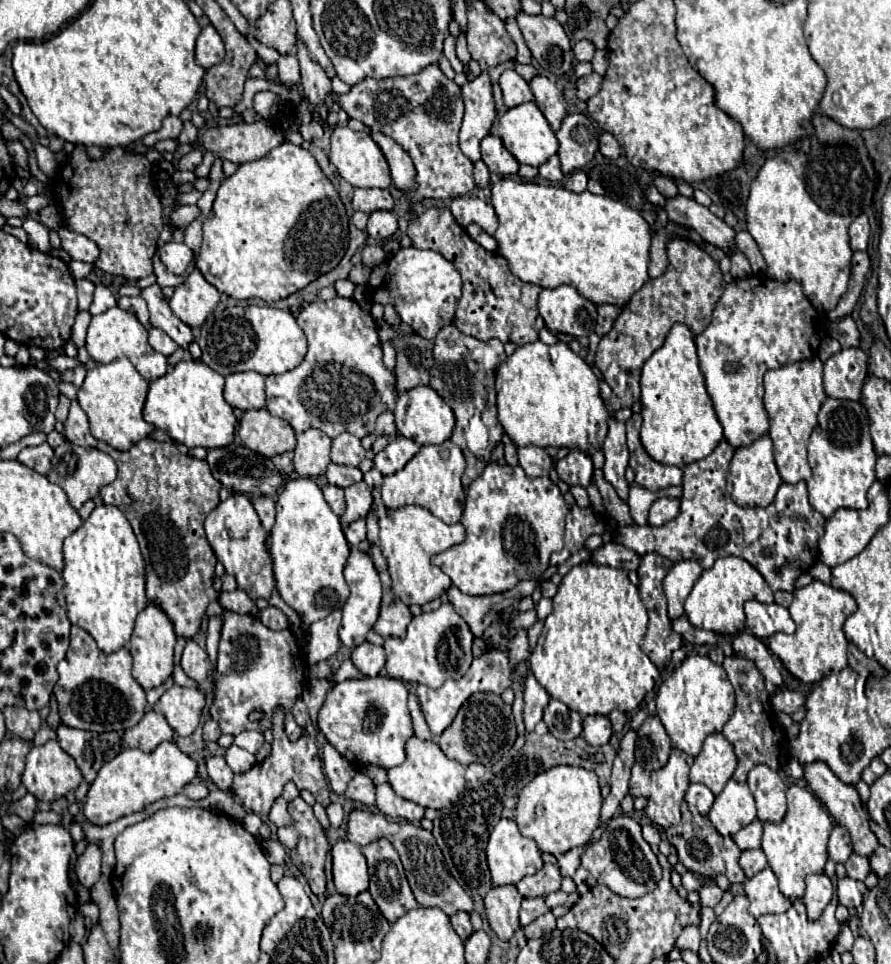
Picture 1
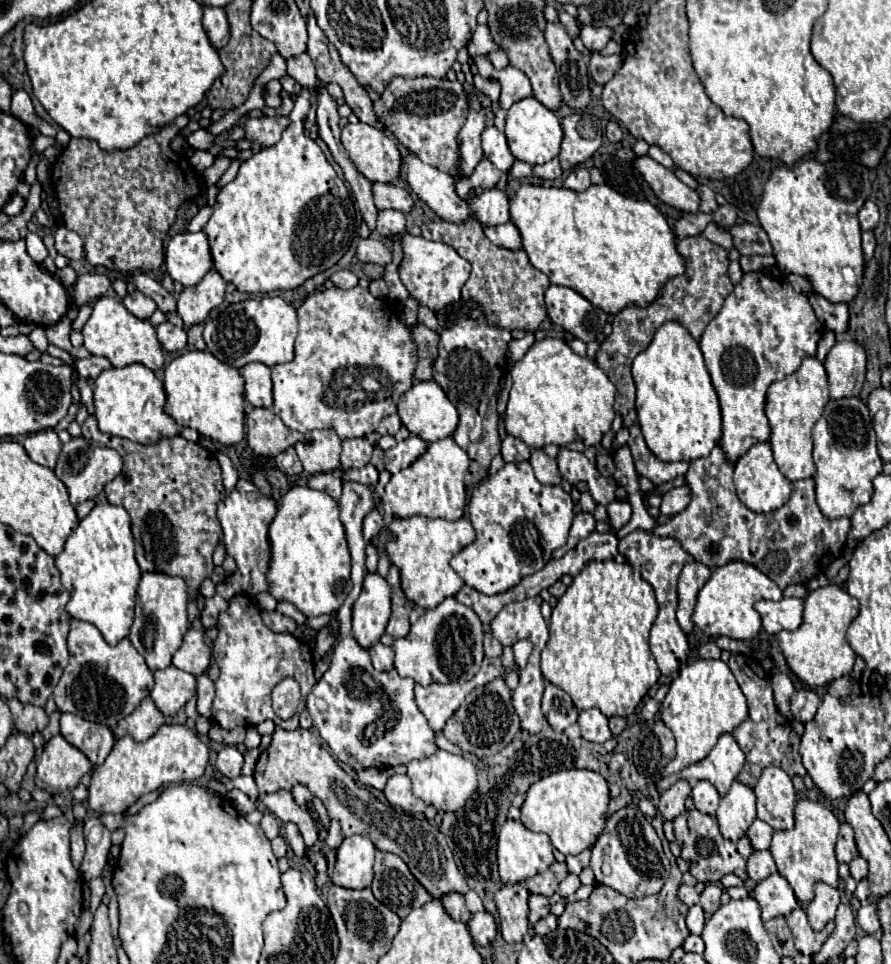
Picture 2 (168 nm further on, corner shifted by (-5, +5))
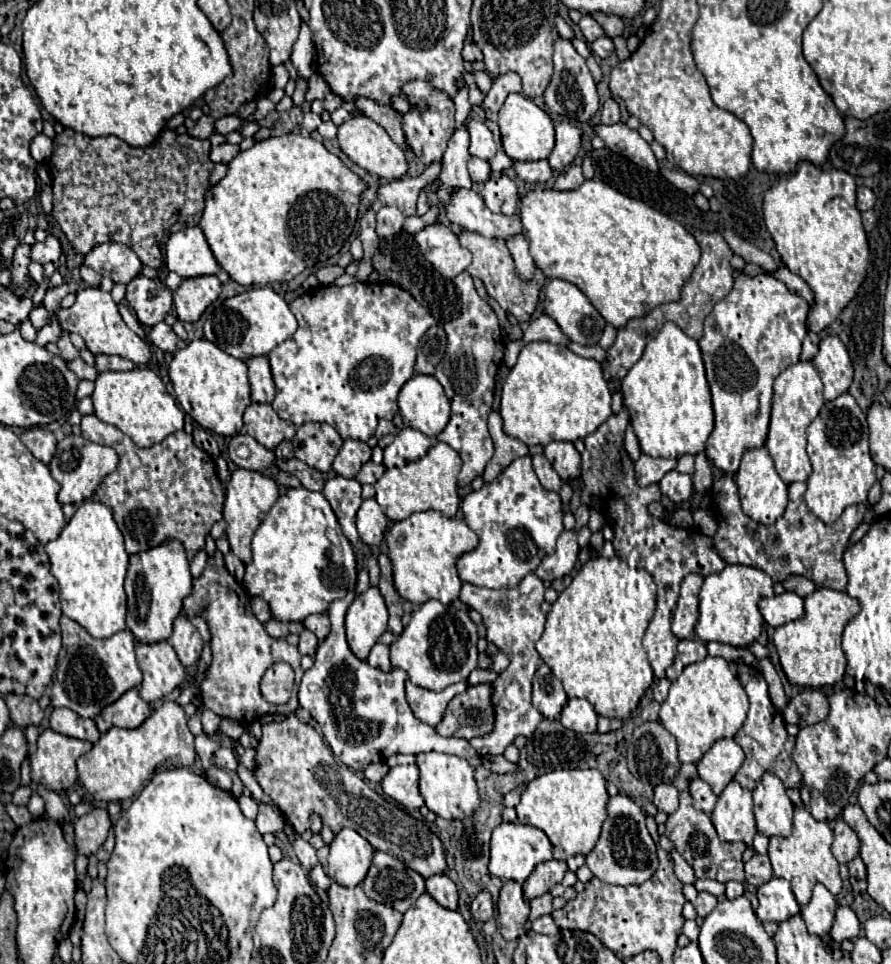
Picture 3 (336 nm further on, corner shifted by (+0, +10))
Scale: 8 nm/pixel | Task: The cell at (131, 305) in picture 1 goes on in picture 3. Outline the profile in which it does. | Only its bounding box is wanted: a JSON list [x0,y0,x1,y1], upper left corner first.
[126,275,172,327]

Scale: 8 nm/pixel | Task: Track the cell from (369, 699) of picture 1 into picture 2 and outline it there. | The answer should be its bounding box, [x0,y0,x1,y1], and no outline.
[307,482,437,772]

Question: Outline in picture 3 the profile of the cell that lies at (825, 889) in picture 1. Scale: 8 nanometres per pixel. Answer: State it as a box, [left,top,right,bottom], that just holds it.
[800,883,836,937]

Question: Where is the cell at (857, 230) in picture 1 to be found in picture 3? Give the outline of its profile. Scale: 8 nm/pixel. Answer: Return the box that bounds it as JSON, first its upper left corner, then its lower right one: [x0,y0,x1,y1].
[856,187,874,211]

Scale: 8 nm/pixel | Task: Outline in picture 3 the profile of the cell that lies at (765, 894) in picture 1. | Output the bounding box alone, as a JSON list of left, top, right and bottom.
[756,877,800,923]

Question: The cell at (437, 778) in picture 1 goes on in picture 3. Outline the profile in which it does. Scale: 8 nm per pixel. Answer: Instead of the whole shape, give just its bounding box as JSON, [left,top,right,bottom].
[416,753,480,819]

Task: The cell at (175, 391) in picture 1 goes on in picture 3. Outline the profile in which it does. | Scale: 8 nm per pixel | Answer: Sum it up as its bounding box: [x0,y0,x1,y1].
[168,339,250,437]

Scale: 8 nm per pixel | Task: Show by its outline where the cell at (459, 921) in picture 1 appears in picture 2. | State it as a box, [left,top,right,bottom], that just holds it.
[441,892,471,922]

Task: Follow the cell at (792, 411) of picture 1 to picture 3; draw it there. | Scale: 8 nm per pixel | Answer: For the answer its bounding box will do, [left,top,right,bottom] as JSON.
[766,361,824,483]

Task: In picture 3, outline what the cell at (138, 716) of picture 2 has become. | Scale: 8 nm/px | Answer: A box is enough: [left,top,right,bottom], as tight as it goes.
[96,689,150,733]

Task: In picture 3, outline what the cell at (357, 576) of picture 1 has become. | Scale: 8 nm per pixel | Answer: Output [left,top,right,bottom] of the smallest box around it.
[346,587,388,659]

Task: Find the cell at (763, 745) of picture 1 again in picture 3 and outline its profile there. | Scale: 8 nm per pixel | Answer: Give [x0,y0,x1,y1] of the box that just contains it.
[730,661,802,791]

